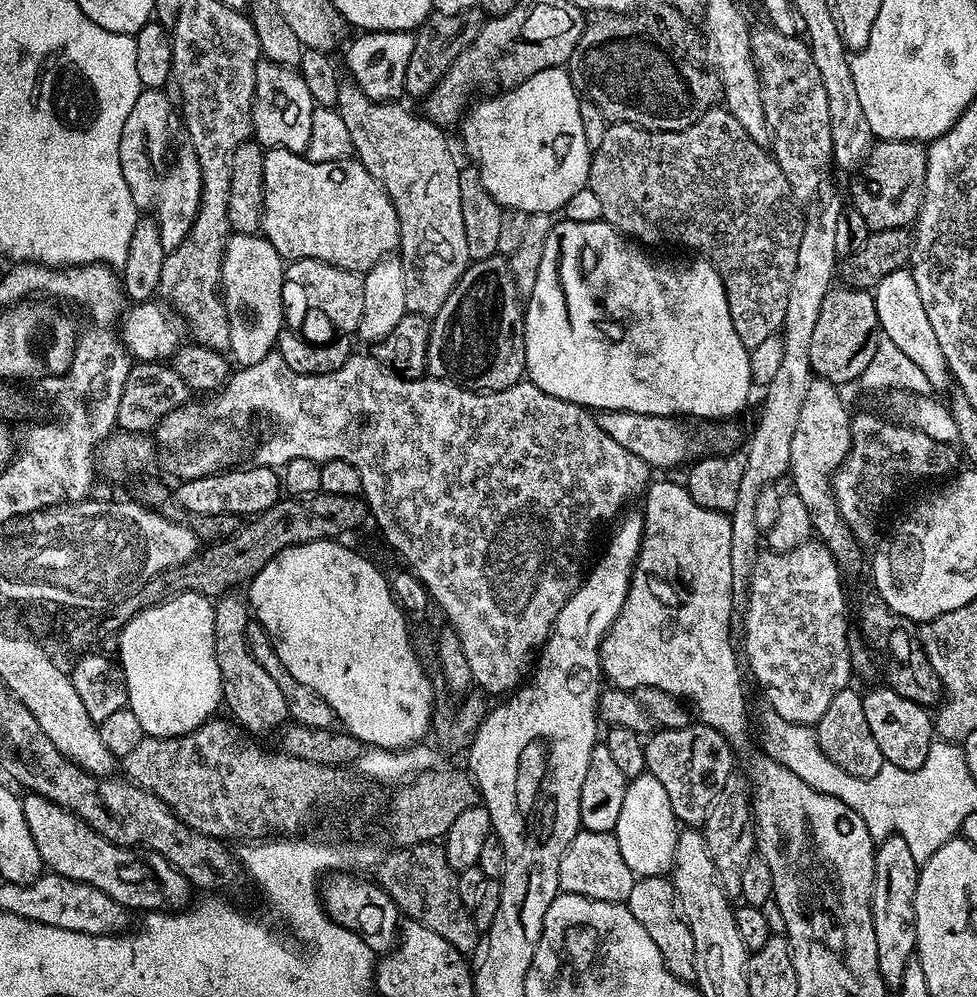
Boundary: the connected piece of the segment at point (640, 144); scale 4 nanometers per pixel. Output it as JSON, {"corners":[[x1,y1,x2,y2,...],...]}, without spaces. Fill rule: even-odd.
{"corners":[[717,106,711,108,698,122,686,126,677,132,651,132,649,128,640,128,637,124,608,124,603,141,593,151,590,170,588,171,588,183,590,190,598,197,602,206,604,223,625,237,644,244,677,244,680,248,693,248,693,253,699,254,714,266,718,278,722,278,722,286,726,290,726,302,730,306,730,318,734,322,734,334,742,338,742,342,748,349,759,346,765,338,777,335,784,327,786,318,786,298,790,298,790,281,794,279,794,266,798,266,798,242,802,242,804,233,805,217,800,217,801,205,792,196,790,182,786,182,786,174,782,174,780,163,774,159,771,151,765,145,754,142,750,134,734,118,734,114,727,107]]}

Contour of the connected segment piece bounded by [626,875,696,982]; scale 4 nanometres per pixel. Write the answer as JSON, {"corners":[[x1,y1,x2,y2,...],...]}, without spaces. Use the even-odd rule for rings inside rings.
{"corners":[[667,875,637,878,634,882,634,890,630,890,626,905,635,918,638,918,638,923,645,928,646,934,650,934,654,946,658,946,670,974,674,974,679,980,695,981,694,934,690,934,690,926,680,914,671,879]]}

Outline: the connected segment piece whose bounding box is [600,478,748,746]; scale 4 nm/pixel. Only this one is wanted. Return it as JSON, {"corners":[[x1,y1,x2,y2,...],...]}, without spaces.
{"corners":[[663,478,653,479,649,483,643,497,642,515,644,517,644,533,638,550,636,564,632,567,632,581,628,587,628,597,618,614,618,618,604,635,600,643,600,670,603,679,613,688,635,690,642,686,654,686,658,690,666,690,666,694,677,696,685,704,691,706,698,715,699,723,710,726,728,739,729,744,739,746,748,740,748,706,744,702,744,684,740,681,740,664,736,661,736,652,732,649,732,575,730,574,730,519,725,513,706,510,690,498,687,488,674,486]]}

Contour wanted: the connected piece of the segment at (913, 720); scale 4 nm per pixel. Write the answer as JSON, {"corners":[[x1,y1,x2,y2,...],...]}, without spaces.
{"corners":[[887,686,865,691,863,697,866,723,885,761,902,770,918,770,918,766,926,762,926,754,930,754,930,746,934,742,934,720,929,709,925,705,910,702,910,698,902,698,902,694]]}

